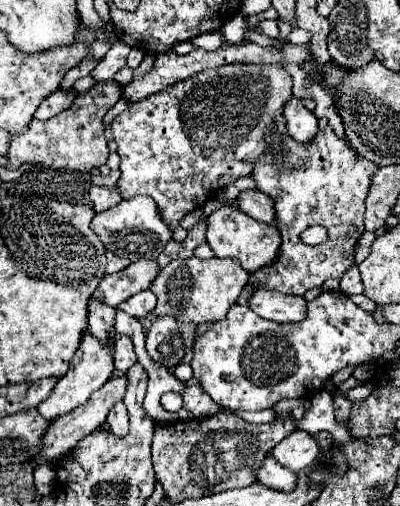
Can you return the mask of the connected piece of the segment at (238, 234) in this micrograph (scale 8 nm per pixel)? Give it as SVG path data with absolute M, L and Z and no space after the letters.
M222 207L208 217L208 245L212 247L216 257L238 259L248 273L254 273L262 267L270 267L272 261L276 261L280 251L280 233L276 227L264 225L242 211Z

